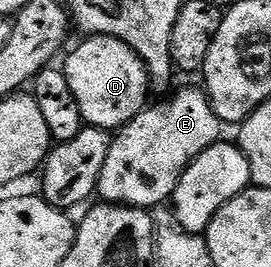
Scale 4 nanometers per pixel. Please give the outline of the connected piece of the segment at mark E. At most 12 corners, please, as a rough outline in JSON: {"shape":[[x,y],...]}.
{"shape":[[202,88],[114,134],[98,196],[150,210],[220,140]]}

